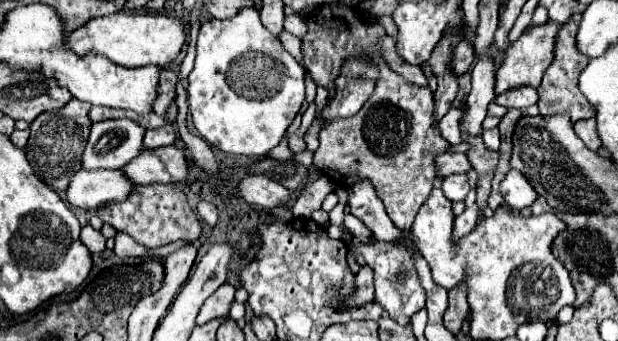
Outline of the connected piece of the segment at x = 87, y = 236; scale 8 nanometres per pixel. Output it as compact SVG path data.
M86 224L84 228L81 228L80 240L88 246L90 252L102 252L104 250L104 242L106 242L102 232L94 230L90 224Z

